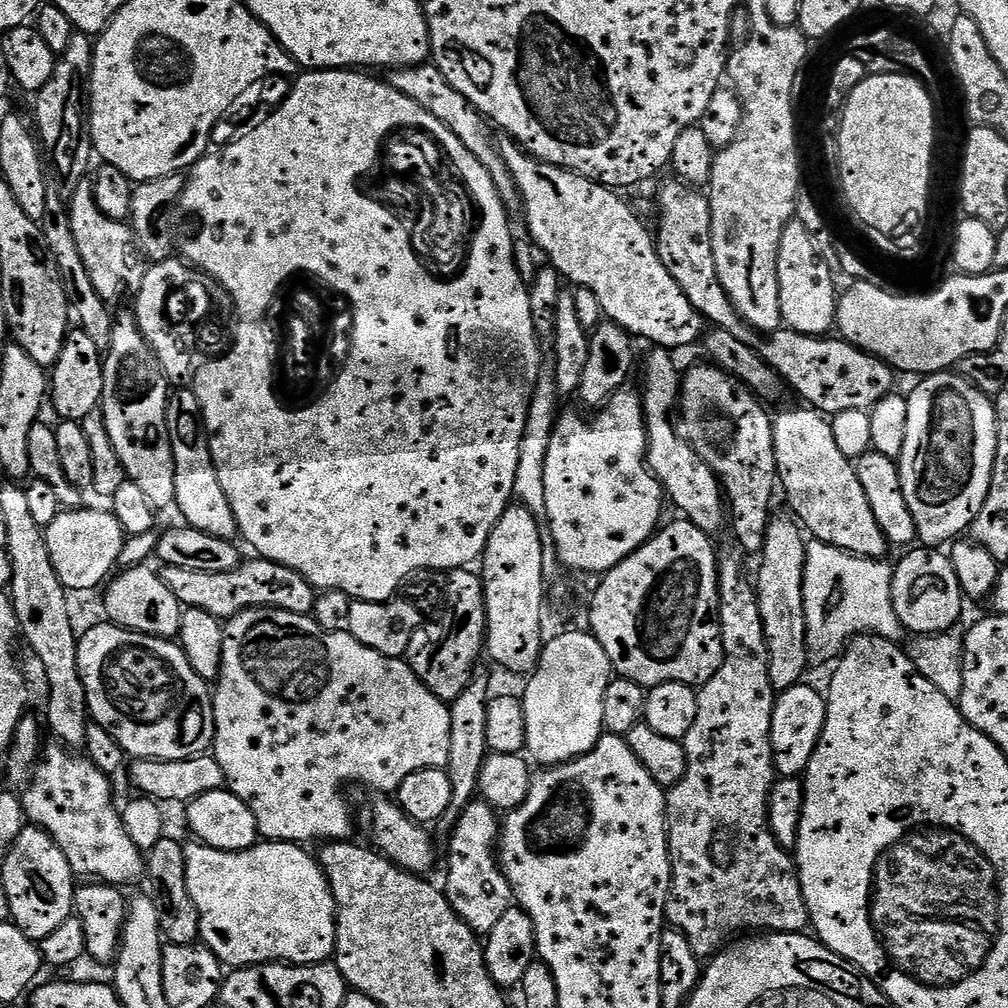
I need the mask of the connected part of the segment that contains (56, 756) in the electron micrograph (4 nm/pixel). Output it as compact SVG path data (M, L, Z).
M52 742L49 748L47 745L41 751L32 778L23 789L24 815L33 825L43 828L54 838L77 877L88 876L84 878L95 878L109 886L136 884L145 879L146 856L138 846L134 846L130 834L126 834L121 809L112 805L112 784L109 776L102 774L102 770L98 770L87 755L73 754L65 745Z

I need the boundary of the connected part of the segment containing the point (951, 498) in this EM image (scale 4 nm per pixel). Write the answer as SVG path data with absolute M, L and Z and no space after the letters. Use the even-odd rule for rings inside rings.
M955 371L933 372L921 380L924 381L913 392L907 393L906 446L902 446L898 461L900 481L902 494L906 494L906 506L910 506L910 514L914 514L919 543L924 546L944 546L940 544L947 545L971 529L974 518L988 497L998 446L996 406L993 397L975 388L965 376Z

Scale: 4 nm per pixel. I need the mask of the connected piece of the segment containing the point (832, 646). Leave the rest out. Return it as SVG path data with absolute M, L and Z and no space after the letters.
M815 538L807 541L804 617L809 665L831 665L859 634L875 634L891 641L895 641L896 636L905 635L905 626L898 618L892 601L893 571L893 565L884 560L868 560Z

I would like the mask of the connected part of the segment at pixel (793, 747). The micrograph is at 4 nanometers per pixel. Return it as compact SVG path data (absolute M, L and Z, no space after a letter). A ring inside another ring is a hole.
M808 682L795 684L790 690L779 693L772 711L770 738L772 760L776 771L784 778L800 778L808 770L808 763L820 741L826 722L828 702L823 691L811 688Z

